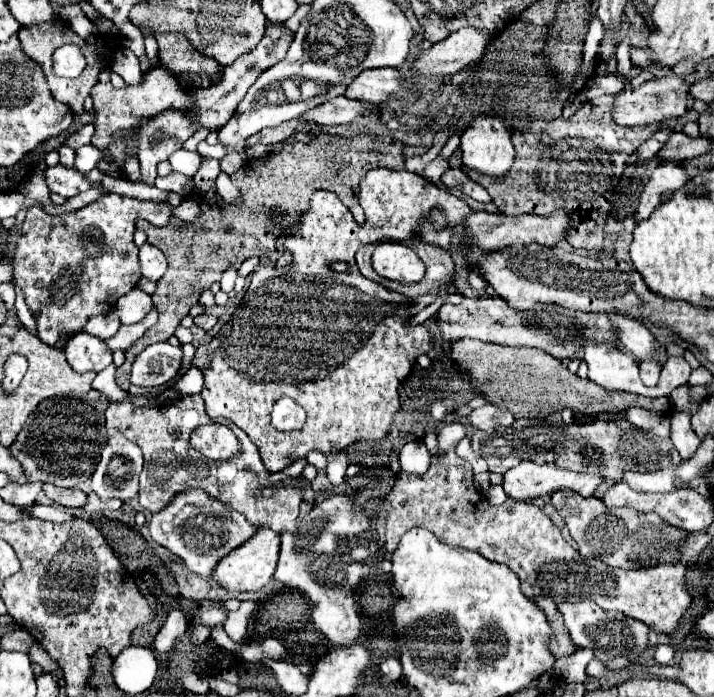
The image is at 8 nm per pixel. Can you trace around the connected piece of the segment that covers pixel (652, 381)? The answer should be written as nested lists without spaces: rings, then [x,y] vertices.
[[[641,362],[641,380],[645,386],[655,386],[657,380],[659,380],[659,372],[661,372],[661,366],[655,364],[655,362]]]

